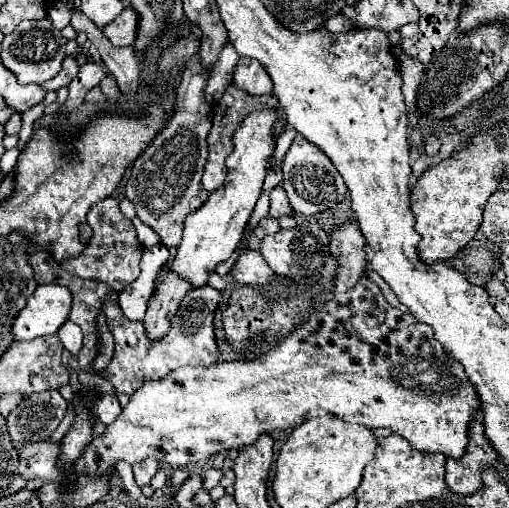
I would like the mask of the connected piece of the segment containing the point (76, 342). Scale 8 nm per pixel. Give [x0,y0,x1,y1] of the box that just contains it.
[58,321,83,373]

